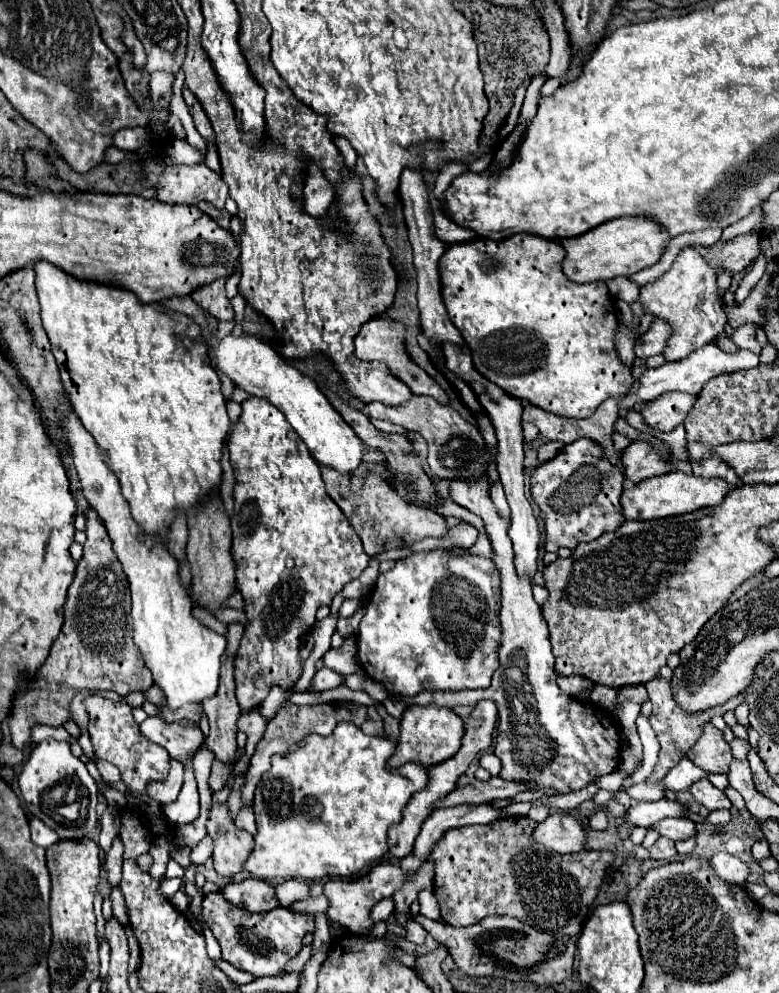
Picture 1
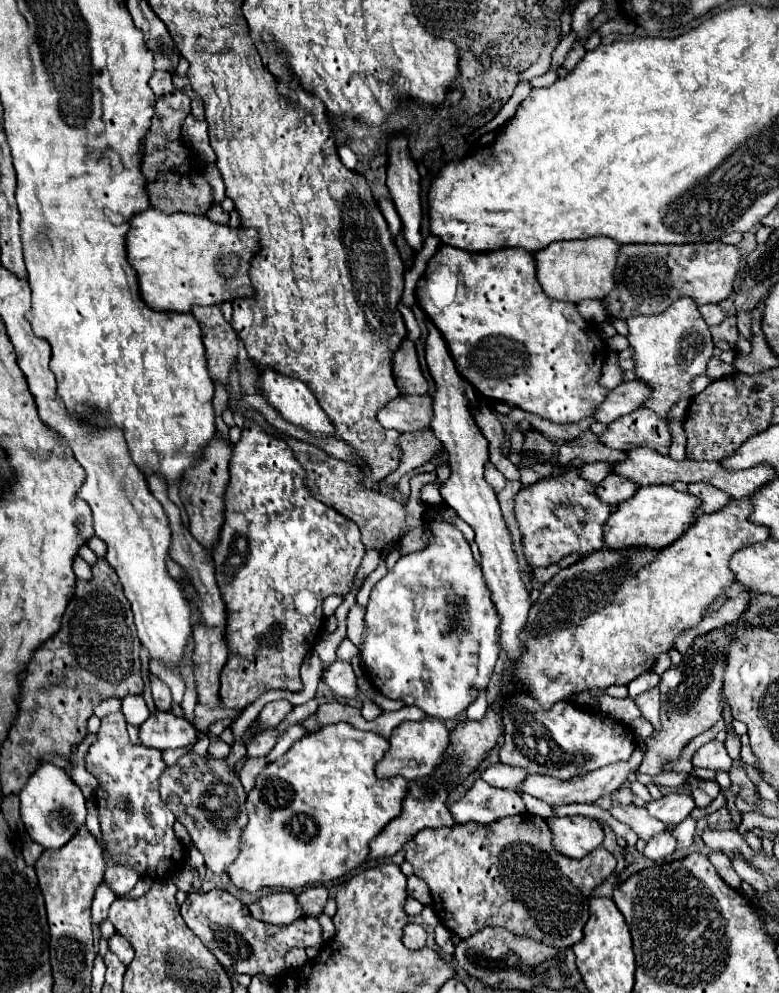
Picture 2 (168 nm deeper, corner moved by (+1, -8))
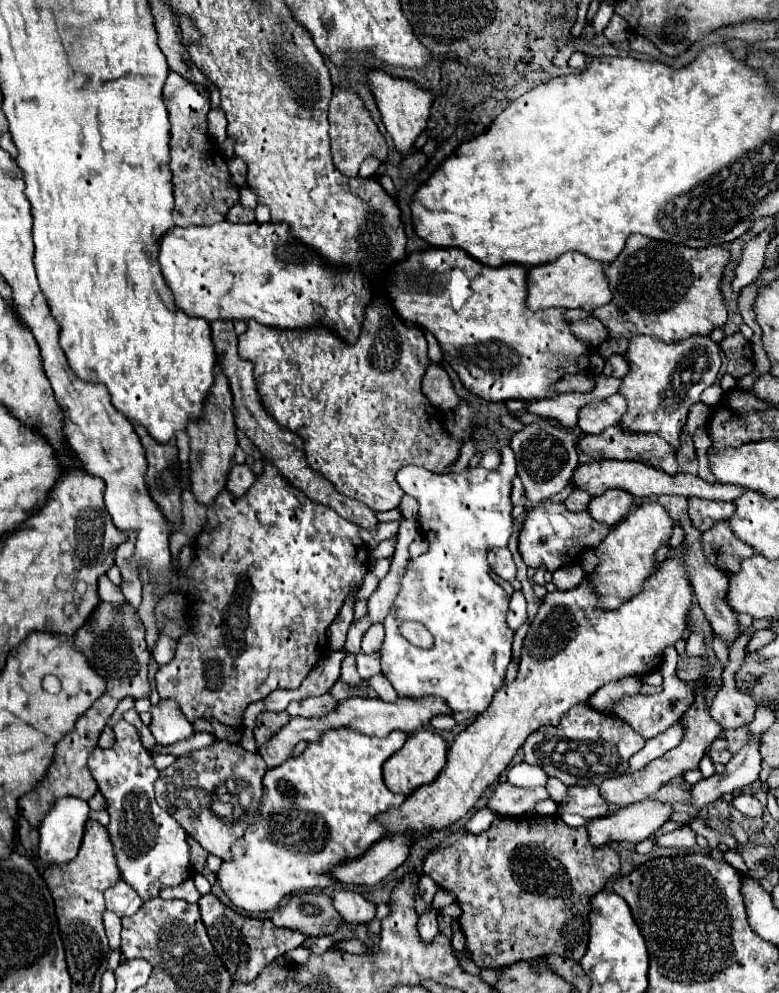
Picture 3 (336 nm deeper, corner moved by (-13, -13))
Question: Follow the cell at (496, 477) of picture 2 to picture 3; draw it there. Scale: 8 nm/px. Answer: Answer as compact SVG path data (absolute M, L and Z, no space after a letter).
M487 449L487 451L483 453L479 465L485 467L485 469L495 469L495 467L499 467L499 465L501 465L501 455L499 455L499 451Z

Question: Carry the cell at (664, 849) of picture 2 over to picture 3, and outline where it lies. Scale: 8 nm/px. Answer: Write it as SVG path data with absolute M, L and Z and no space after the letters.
M681 827L677 831L665 833L657 839L659 847L683 847L683 849L691 849L695 847L695 833L691 831L691 827Z

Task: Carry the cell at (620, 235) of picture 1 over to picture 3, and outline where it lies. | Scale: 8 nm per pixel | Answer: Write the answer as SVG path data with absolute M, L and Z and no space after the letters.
M579 251L563 253L559 259L529 267L529 307L531 309L547 309L547 307L565 307L565 309L585 309L593 311L595 307L607 305L613 299L609 289L609 281L605 275L605 265L597 259L587 259Z

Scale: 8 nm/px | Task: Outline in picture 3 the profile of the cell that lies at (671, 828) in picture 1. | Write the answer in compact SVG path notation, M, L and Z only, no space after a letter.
M575 785L569 787L569 791L571 791L571 799L563 807L559 807L559 813L577 813L587 821L609 815L609 805L603 799L597 785L587 785L587 787Z

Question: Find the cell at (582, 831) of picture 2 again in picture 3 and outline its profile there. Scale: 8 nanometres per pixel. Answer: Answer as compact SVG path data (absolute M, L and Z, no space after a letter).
M641 801L627 807L619 807L613 815L587 823L589 843L603 847L613 841L639 843L655 833L671 815L669 803Z

